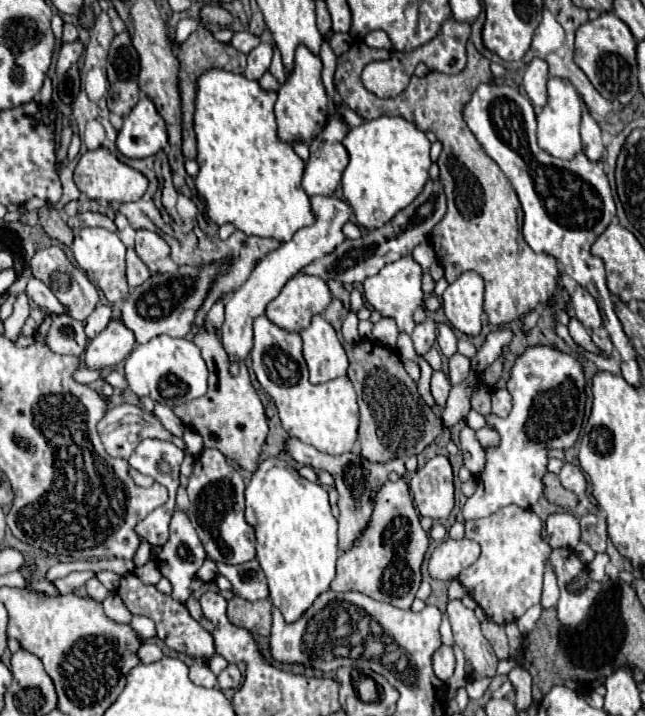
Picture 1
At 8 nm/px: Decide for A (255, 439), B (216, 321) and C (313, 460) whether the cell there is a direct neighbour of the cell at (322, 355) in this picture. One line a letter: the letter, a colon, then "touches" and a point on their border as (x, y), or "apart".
A: apart
B: apart
C: apart

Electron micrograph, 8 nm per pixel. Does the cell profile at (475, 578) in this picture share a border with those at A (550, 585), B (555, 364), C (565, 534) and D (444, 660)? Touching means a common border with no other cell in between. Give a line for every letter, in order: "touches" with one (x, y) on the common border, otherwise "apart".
A: touches (542, 580)
B: touches (498, 510)
C: touches (545, 539)
D: apart

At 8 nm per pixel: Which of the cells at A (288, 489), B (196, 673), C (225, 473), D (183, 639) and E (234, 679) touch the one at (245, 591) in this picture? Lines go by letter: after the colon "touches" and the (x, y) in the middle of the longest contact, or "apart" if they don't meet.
A: touches (264, 576)
B: apart
C: touches (235, 564)
D: apart
E: apart

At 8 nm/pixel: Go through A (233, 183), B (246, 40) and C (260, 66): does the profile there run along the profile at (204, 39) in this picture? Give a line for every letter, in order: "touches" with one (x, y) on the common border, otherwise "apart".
A: touches (196, 97)
B: touches (237, 48)
C: touches (245, 64)

